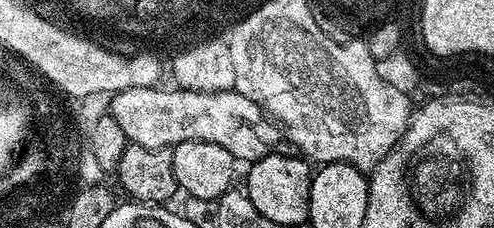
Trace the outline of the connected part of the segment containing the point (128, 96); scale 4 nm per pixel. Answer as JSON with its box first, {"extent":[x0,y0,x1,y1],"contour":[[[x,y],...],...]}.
{"extent":[108,86,283,164],"contour":[[[161,86],[131,88],[112,95],[108,111],[132,145],[147,148],[172,148],[187,140],[217,144],[231,153],[234,161],[252,164],[274,153],[283,142],[278,123],[271,121],[261,106],[234,89],[203,93],[181,87],[163,90]]]}

